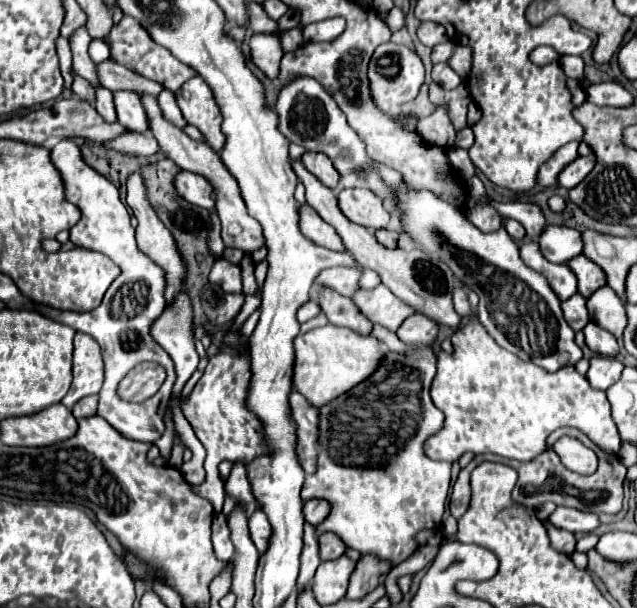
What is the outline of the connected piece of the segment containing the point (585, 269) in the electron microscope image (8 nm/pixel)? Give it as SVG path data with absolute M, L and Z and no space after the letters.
M576 256L572 260L566 262L566 266L574 272L574 276L578 278L578 292L588 298L594 290L598 290L600 286L606 284L606 276L604 272L598 268L598 264L594 264L592 260L588 260L586 256Z

